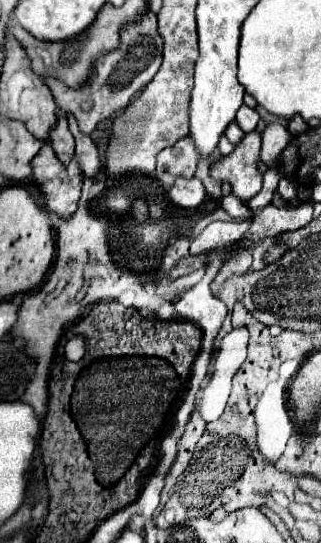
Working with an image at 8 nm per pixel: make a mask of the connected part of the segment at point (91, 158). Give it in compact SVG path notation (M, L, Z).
M68 115L68 121L70 121L70 131L72 131L74 139L76 139L76 155L80 159L80 169L82 169L84 177L92 179L100 171L98 149L96 149L96 145L92 143L92 139L88 135L80 133L80 129L78 129L78 125L76 125L76 121L74 121L72 115Z

